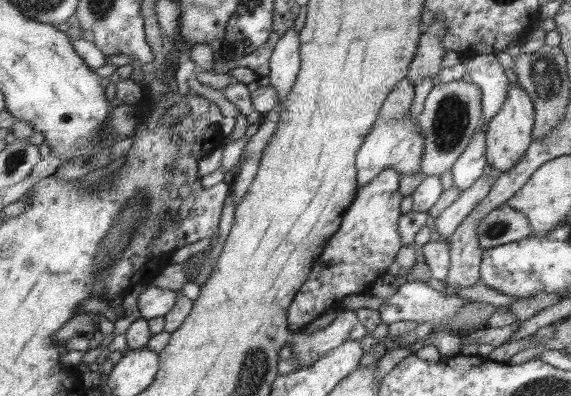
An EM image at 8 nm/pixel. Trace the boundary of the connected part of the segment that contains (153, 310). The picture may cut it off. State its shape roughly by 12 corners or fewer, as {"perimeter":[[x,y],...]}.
{"perimeter":[[148,282],[138,296],[140,317],[164,317],[179,292]]}

